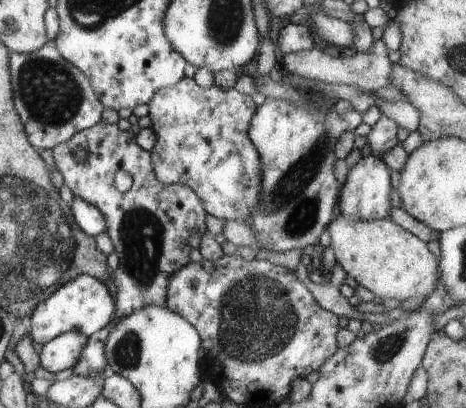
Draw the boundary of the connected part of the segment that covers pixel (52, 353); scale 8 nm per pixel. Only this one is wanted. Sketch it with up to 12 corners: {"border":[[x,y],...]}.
{"border":[[76,331],[43,345],[40,365],[73,368],[90,338]]}

